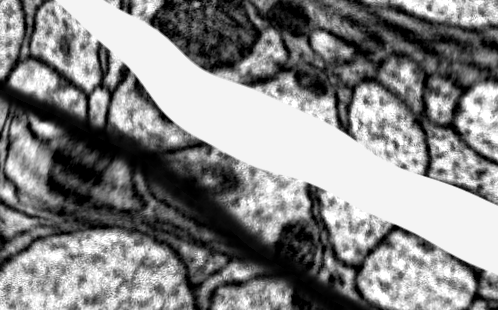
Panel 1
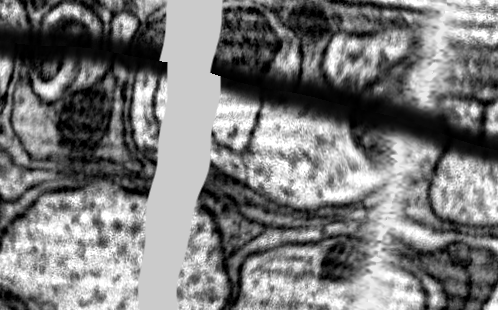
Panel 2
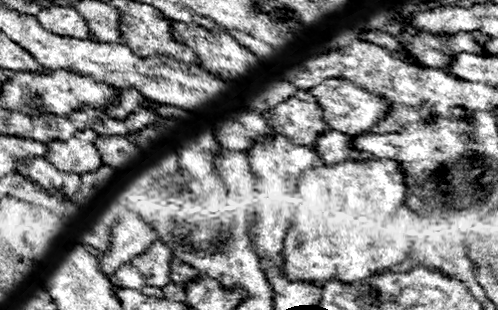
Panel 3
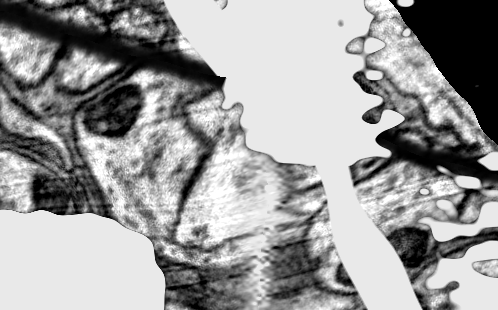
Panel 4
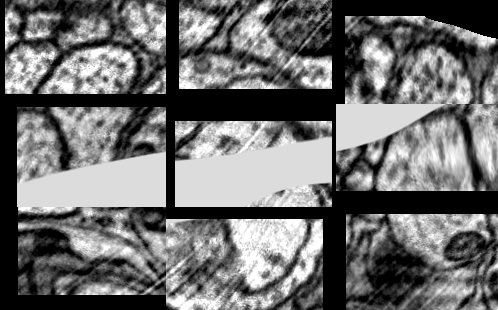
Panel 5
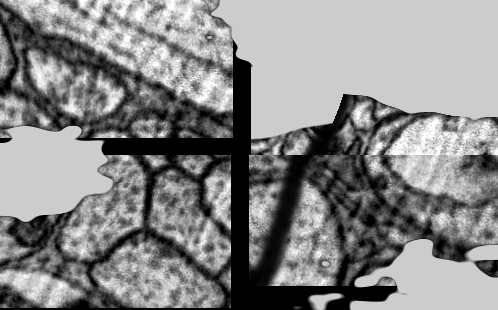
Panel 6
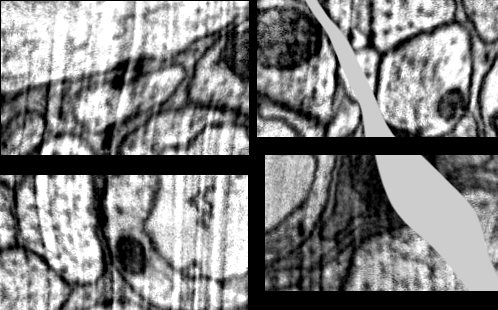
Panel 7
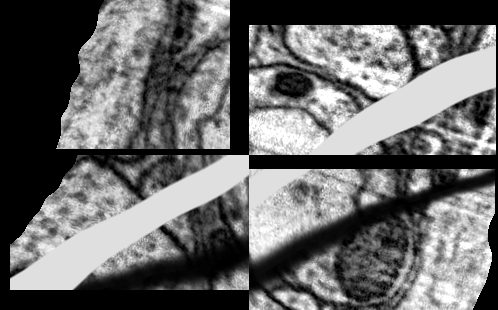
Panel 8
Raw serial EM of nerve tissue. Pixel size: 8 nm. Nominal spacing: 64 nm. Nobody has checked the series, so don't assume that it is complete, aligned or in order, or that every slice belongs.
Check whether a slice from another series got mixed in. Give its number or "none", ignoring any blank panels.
3

